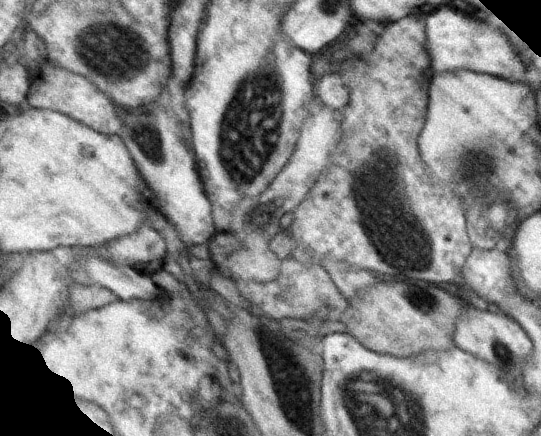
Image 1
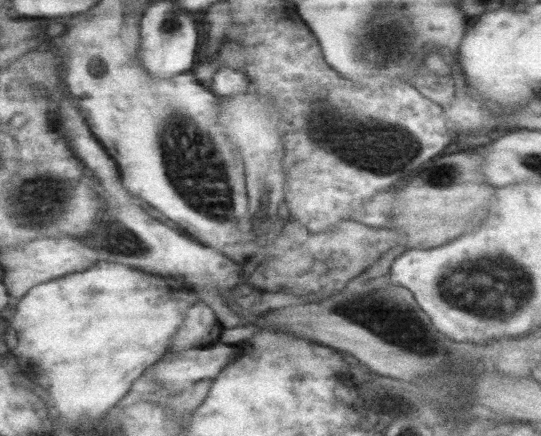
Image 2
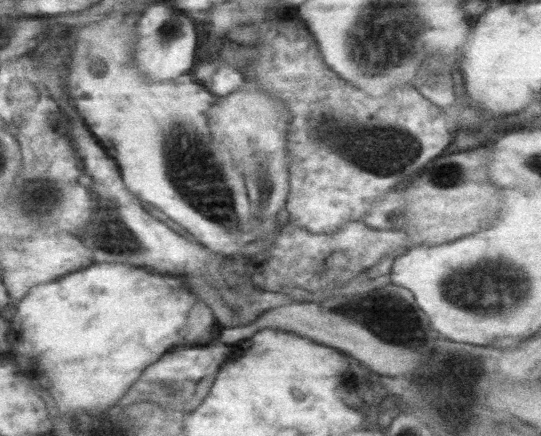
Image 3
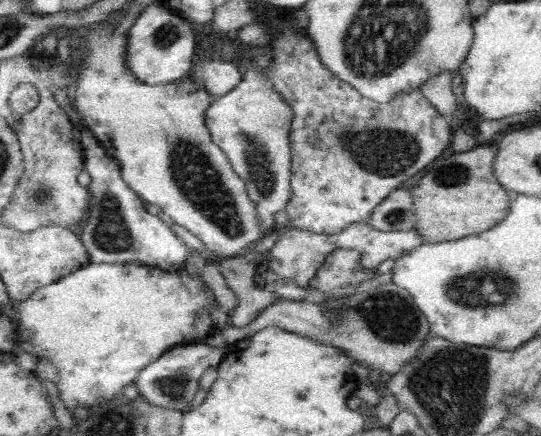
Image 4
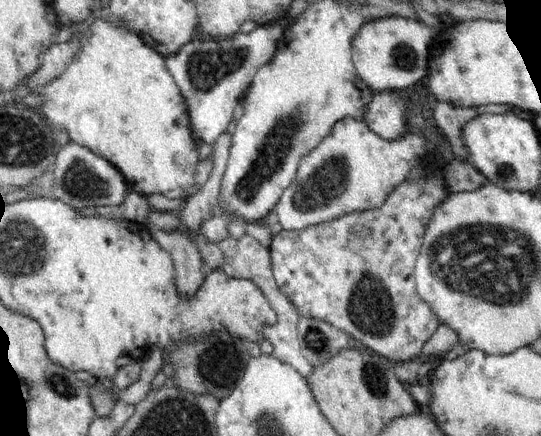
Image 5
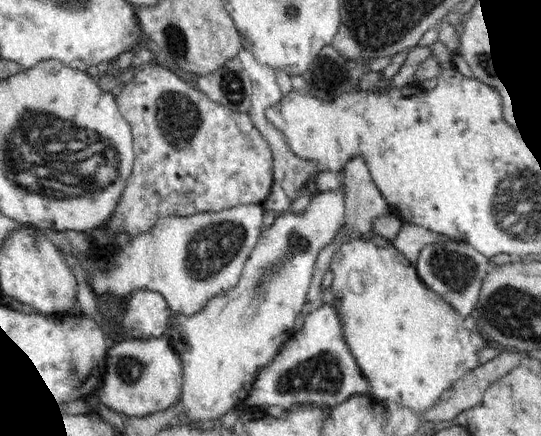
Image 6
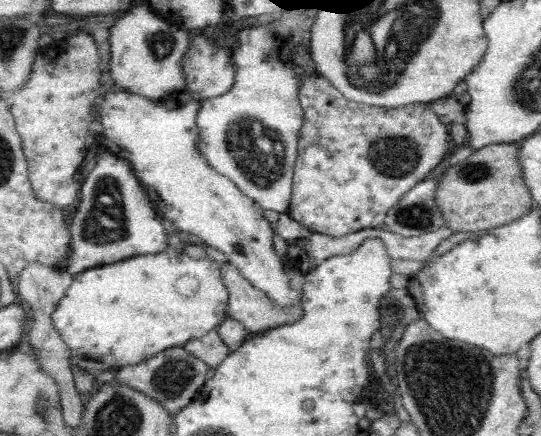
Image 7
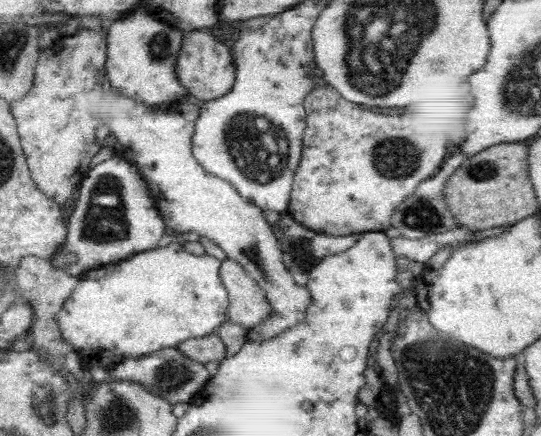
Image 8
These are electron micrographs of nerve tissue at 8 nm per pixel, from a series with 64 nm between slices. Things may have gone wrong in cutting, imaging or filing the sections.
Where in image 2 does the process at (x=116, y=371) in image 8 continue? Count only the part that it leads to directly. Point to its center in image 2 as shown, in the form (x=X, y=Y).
(x=179, y=374)

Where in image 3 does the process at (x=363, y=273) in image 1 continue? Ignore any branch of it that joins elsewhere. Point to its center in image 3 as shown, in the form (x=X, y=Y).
(x=390, y=213)

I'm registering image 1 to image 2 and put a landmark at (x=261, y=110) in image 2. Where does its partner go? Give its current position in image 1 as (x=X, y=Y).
(x=336, y=132)

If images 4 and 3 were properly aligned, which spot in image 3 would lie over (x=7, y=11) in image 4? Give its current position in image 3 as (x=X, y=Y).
(x=7, y=11)

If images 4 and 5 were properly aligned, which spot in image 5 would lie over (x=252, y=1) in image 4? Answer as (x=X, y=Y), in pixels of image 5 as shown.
(x=469, y=128)

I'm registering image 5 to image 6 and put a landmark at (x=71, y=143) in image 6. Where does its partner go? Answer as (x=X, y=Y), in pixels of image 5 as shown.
(x=475, y=279)

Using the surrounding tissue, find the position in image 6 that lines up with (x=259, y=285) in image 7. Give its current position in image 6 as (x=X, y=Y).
(x=338, y=211)

